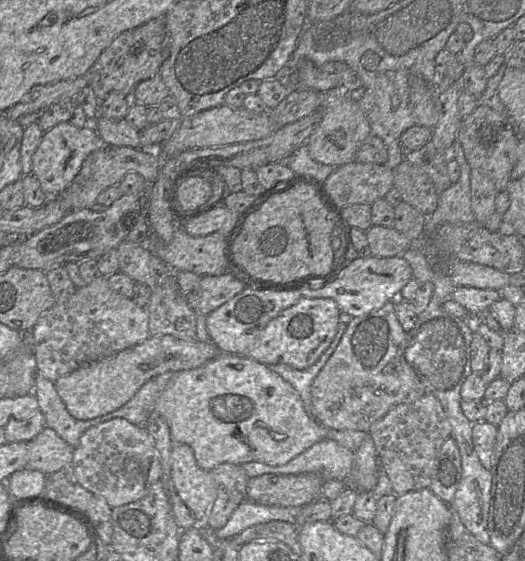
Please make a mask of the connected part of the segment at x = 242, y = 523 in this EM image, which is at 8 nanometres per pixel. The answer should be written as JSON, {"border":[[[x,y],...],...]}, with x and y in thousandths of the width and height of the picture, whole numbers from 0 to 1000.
{"border":[[[467,889],[446,909],[429,938],[410,948],[419,961],[440,961],[478,938],[514,929],[543,929],[564,936],[564,922],[552,918],[545,904],[505,902]]]}

